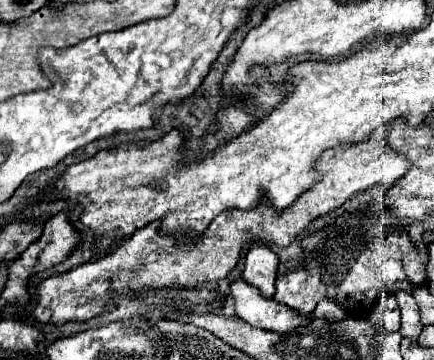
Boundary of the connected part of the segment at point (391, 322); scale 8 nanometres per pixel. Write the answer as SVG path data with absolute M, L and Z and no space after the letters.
M393 296L383 298L383 305L381 307L382 326L387 332L397 332L399 330L399 306L395 302Z

